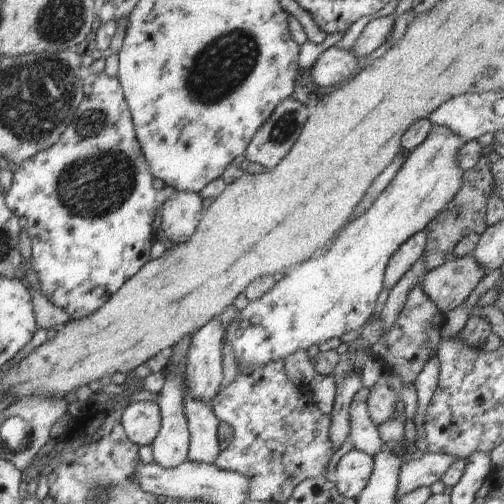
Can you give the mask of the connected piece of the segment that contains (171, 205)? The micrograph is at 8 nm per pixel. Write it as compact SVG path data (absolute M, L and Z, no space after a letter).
M175 191L160 210L161 228L174 245L192 238L204 210L200 193Z

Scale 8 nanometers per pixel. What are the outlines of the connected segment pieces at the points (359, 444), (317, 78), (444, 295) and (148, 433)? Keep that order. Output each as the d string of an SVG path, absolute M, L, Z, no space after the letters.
M362 387L352 399L349 412L349 441L353 448L370 456L376 456L384 443L378 433L378 425L368 416L369 389Z
M333 45L318 56L315 64L310 68L304 78L312 79L312 82L318 88L321 86L326 88L326 86L334 86L334 84L344 84L347 82L349 76L354 76L358 73L358 61L351 51L346 51Z
M466 255L453 257L442 266L427 271L419 285L441 312L447 314L460 306L486 275L486 270L473 255Z
M156 401L133 402L124 410L121 420L126 436L136 446L146 446L160 432L160 407Z

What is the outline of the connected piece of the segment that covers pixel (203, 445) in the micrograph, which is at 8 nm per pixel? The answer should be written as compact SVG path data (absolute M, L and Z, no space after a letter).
M183 391L184 412L190 431L190 444L187 460L198 464L216 464L220 454L218 442L219 418L211 405L192 398L190 392Z

